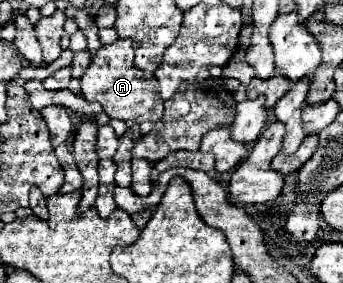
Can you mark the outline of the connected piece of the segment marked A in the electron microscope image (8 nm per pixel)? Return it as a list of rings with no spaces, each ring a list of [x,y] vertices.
[[[116,40],[114,44],[102,46],[98,54],[92,58],[80,82],[82,82],[82,96],[88,102],[100,102],[102,110],[110,118],[124,120],[126,126],[138,124],[140,134],[148,134],[154,128],[154,124],[162,118],[164,100],[158,94],[158,80],[144,78],[142,70],[134,66],[132,40]]]

